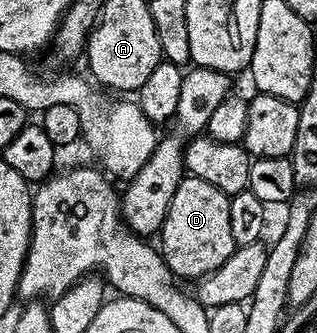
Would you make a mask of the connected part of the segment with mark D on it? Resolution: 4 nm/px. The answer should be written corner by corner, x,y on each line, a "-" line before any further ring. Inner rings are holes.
184,176
173,194
173,203
165,215
163,228
157,234
157,245
163,254
169,271
176,278
198,279
217,271
229,255
233,255
236,243
229,223
231,197
225,191
205,183
205,179

